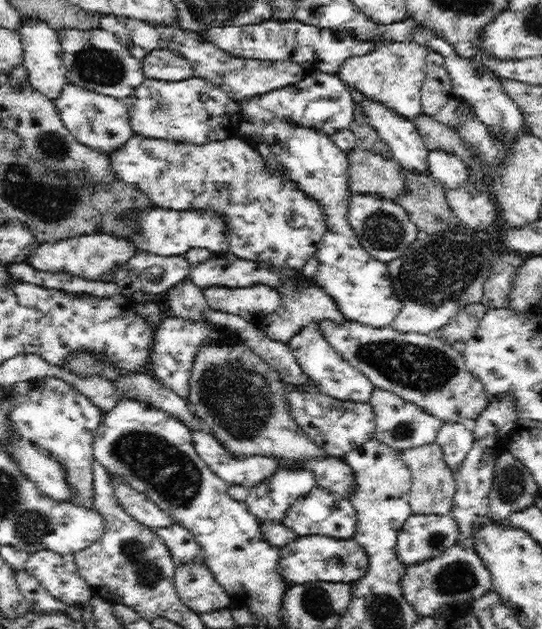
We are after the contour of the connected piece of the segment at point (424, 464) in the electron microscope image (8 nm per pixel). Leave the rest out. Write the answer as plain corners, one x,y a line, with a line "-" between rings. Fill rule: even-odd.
433,442
403,450
401,454
412,473
412,490
409,492
412,514
439,516
449,514
452,511
453,495
456,494
456,479
455,471
449,469
443,459
441,447

